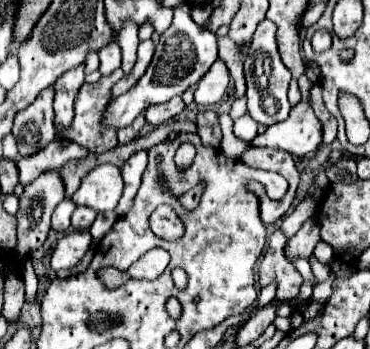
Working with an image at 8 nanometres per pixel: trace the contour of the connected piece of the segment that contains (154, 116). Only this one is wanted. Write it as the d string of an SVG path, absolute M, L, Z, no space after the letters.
M175 96L175 98L171 98L169 102L155 104L155 106L147 108L147 110L145 110L145 120L147 120L149 124L153 124L153 126L159 126L159 124L163 124L163 122L179 116L183 110L185 110L185 104L183 104L181 96Z

